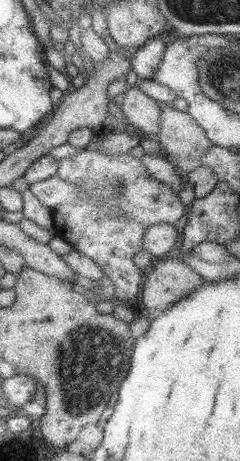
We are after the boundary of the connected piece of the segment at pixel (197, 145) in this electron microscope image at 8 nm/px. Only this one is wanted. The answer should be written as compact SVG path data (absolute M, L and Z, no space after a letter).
M163 105L160 132L156 138L170 159L190 156L195 160L207 154L214 146L206 137L205 130L188 114L172 105Z

